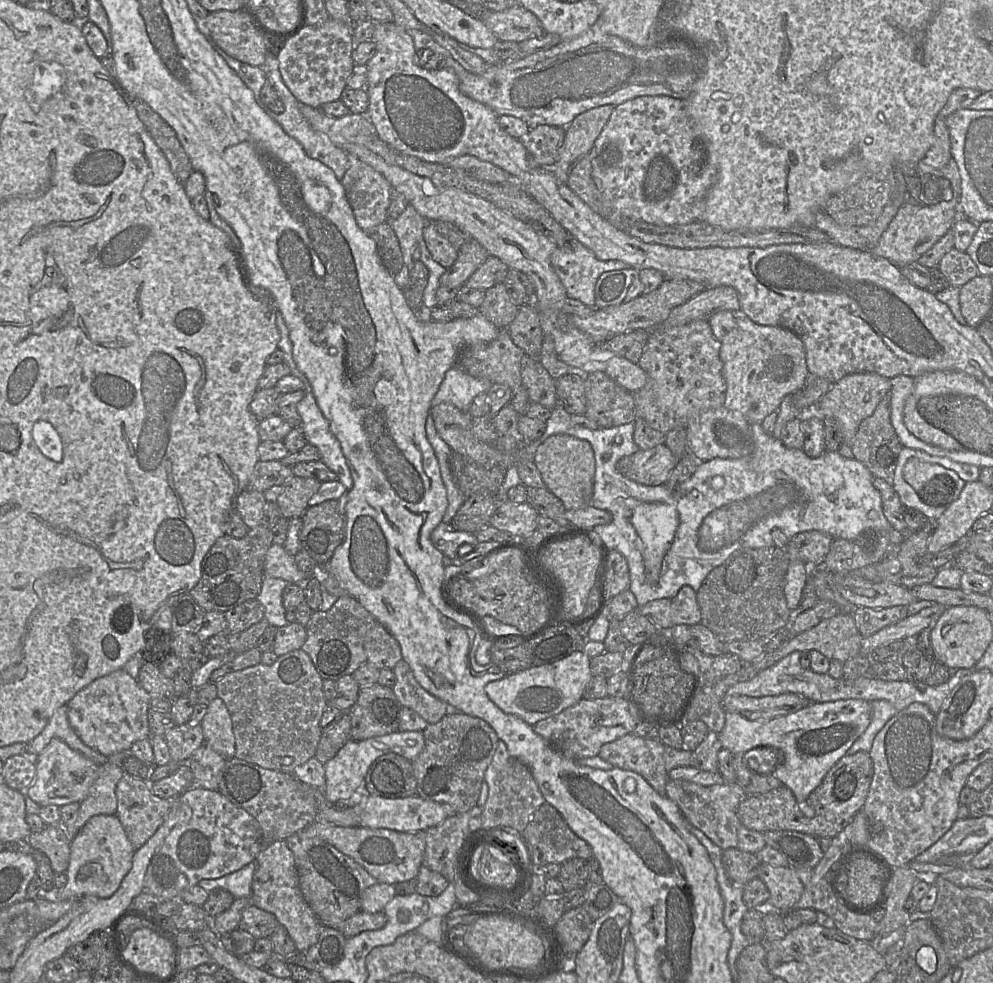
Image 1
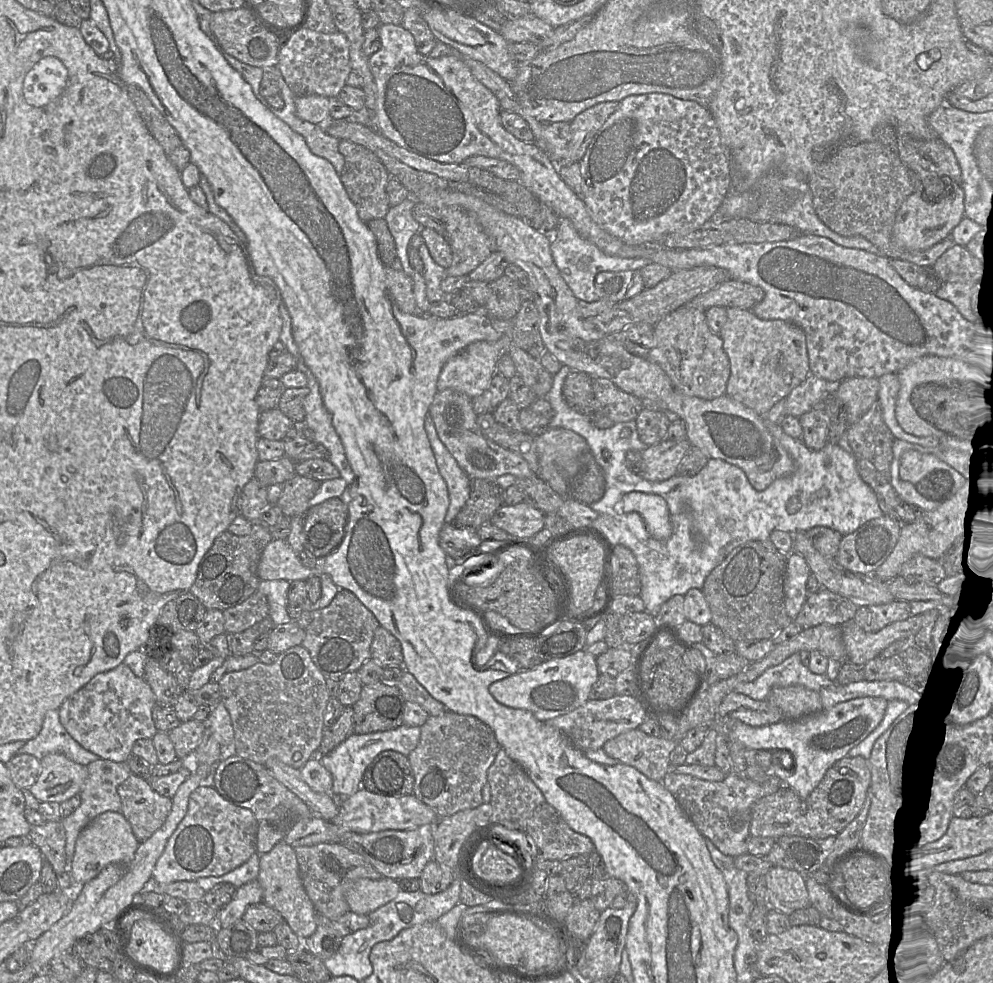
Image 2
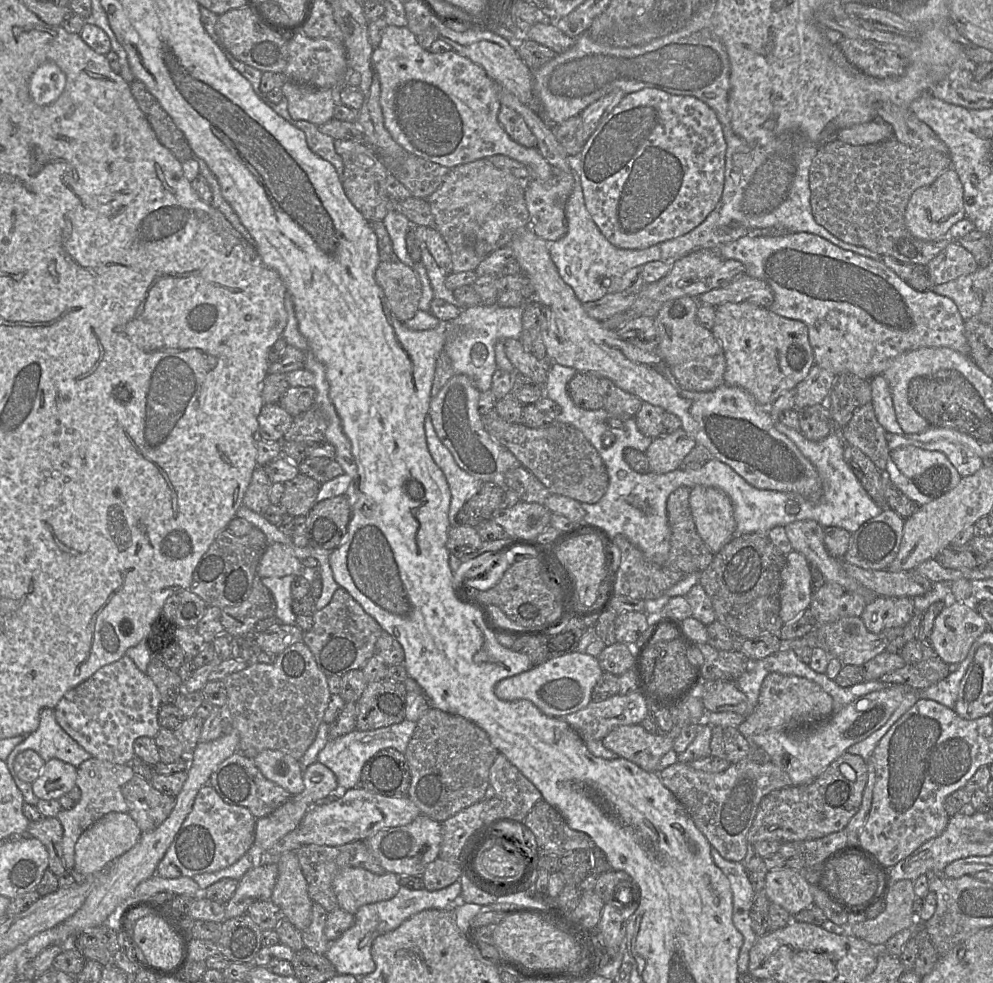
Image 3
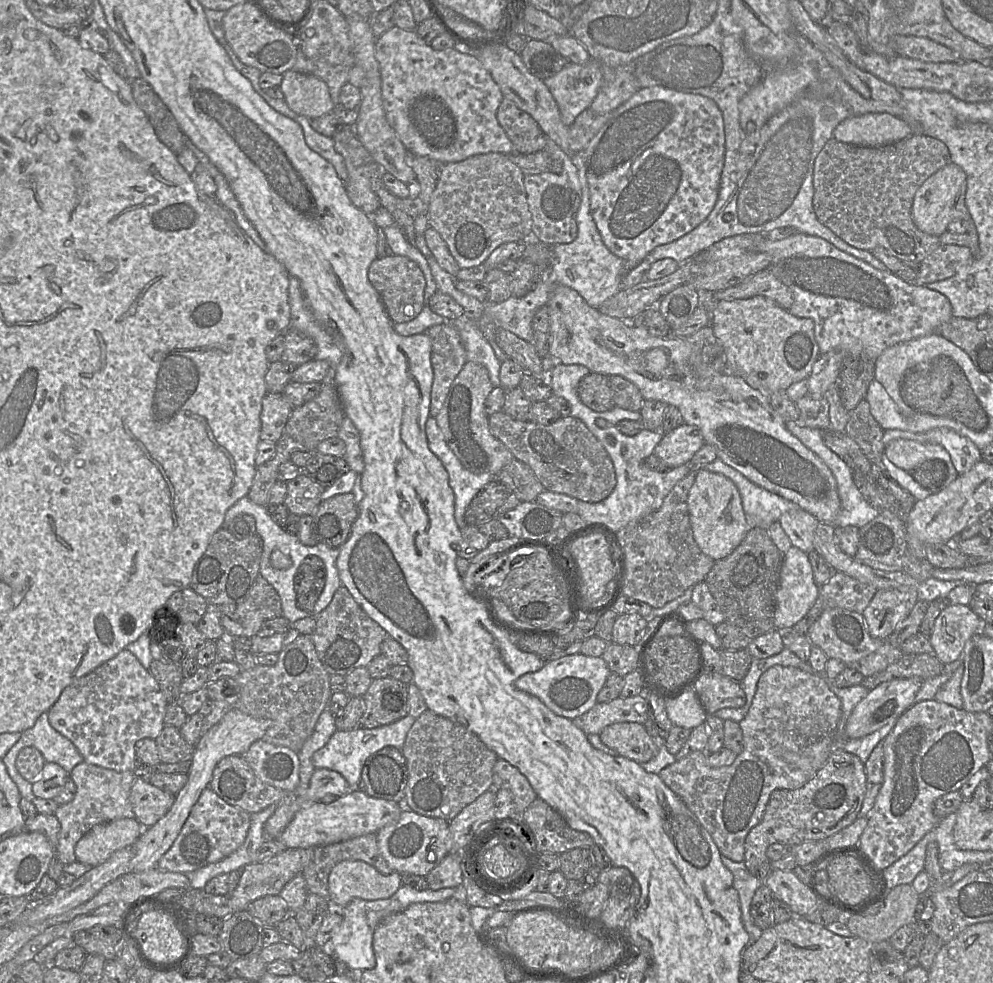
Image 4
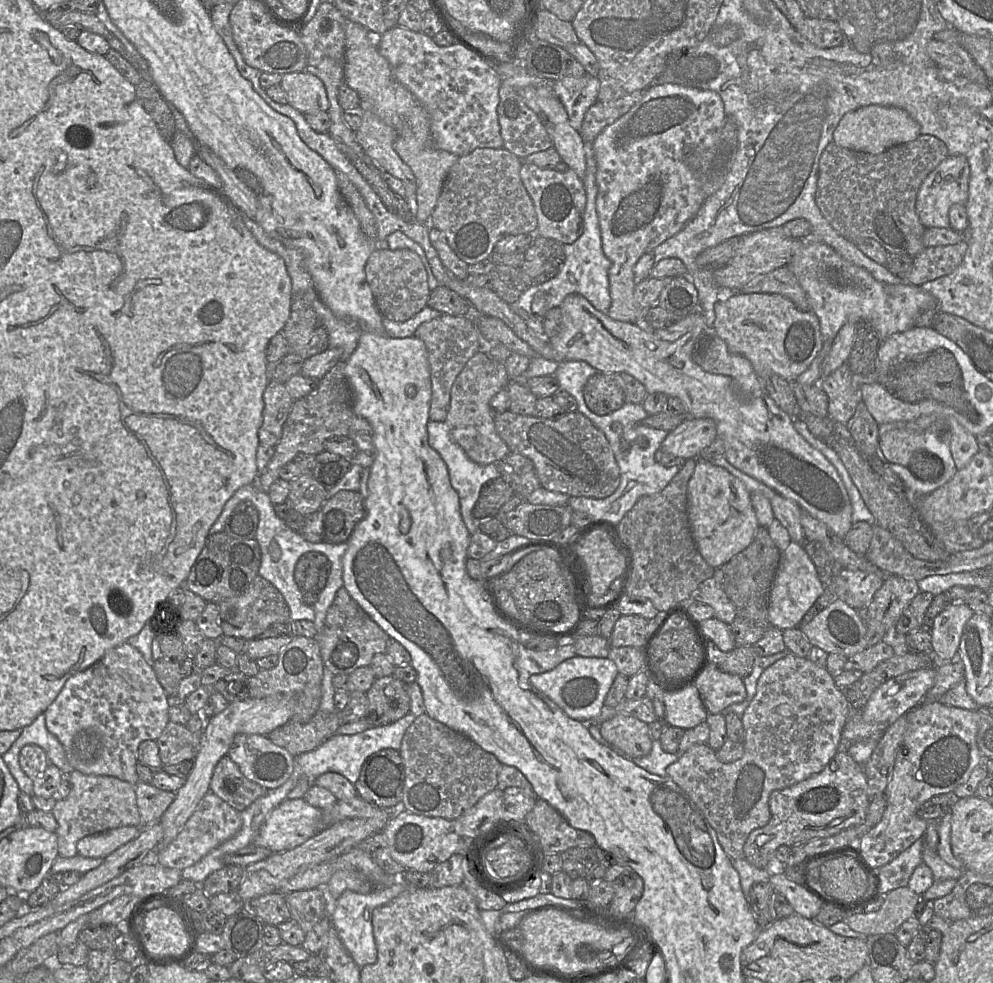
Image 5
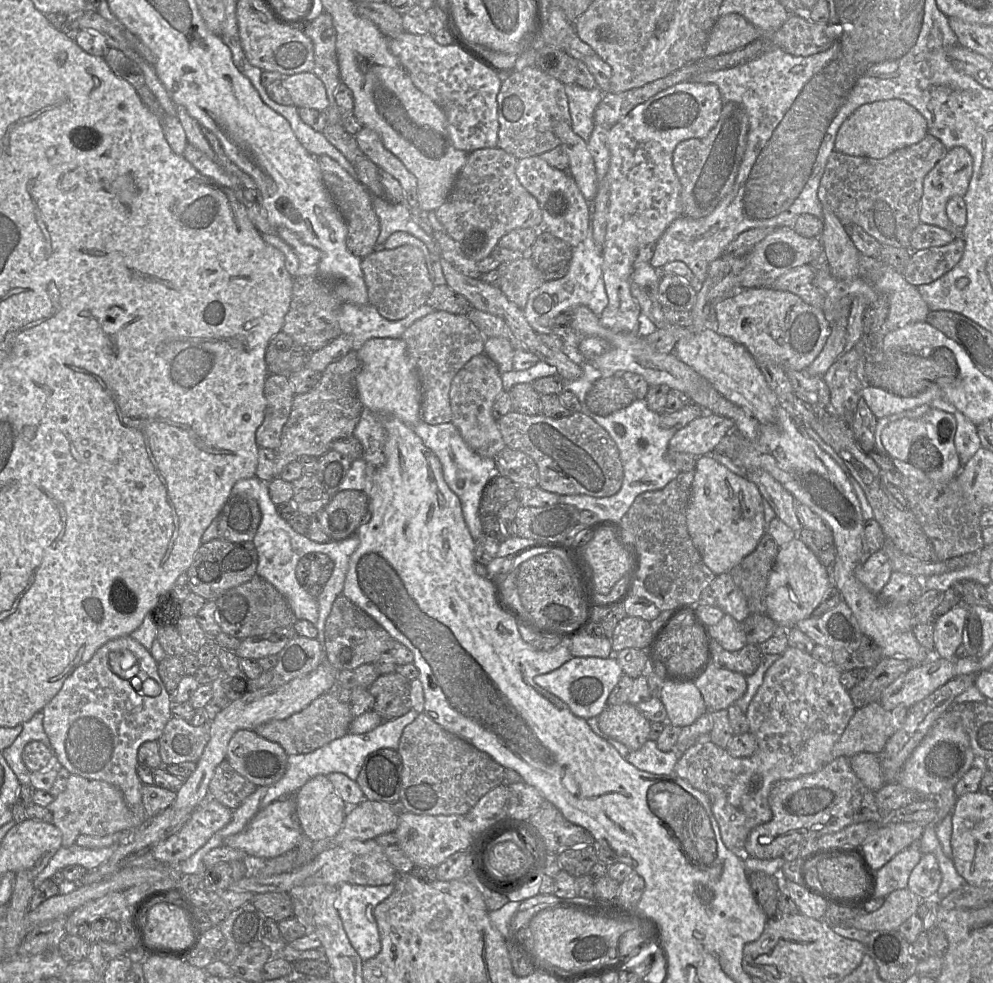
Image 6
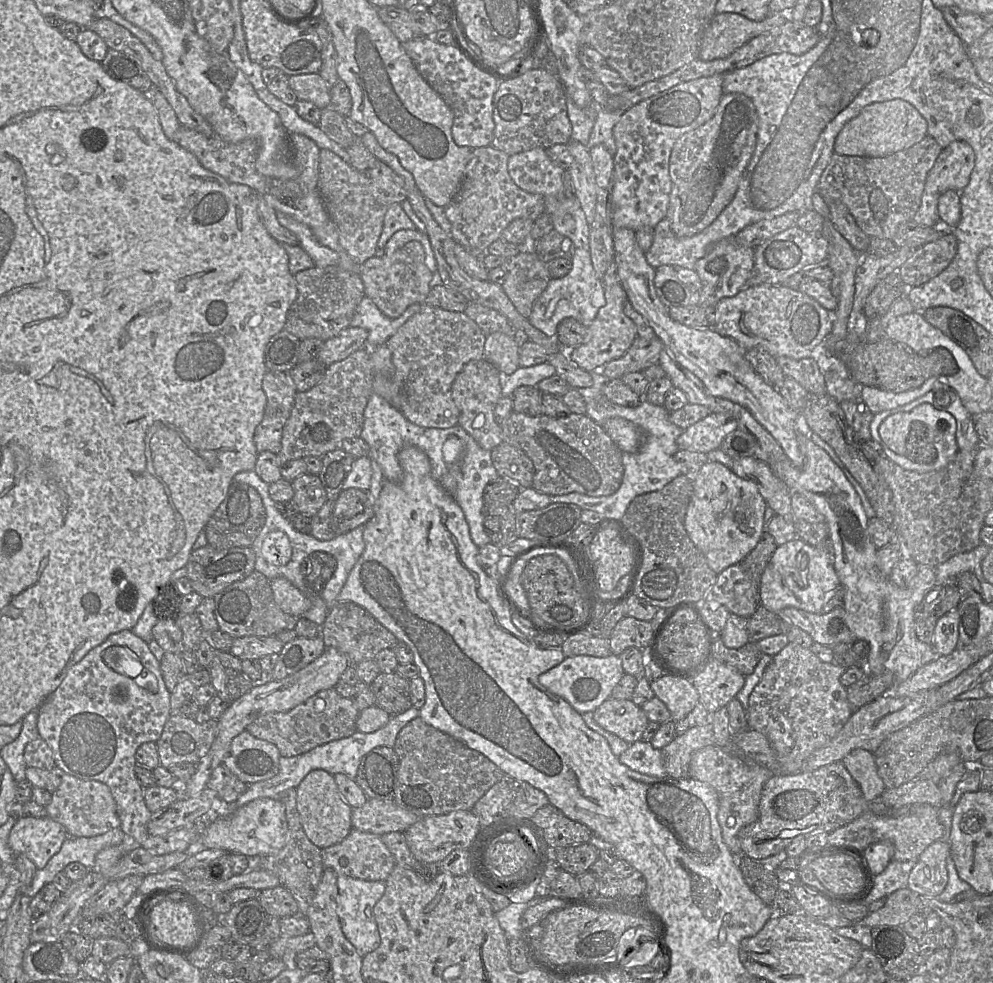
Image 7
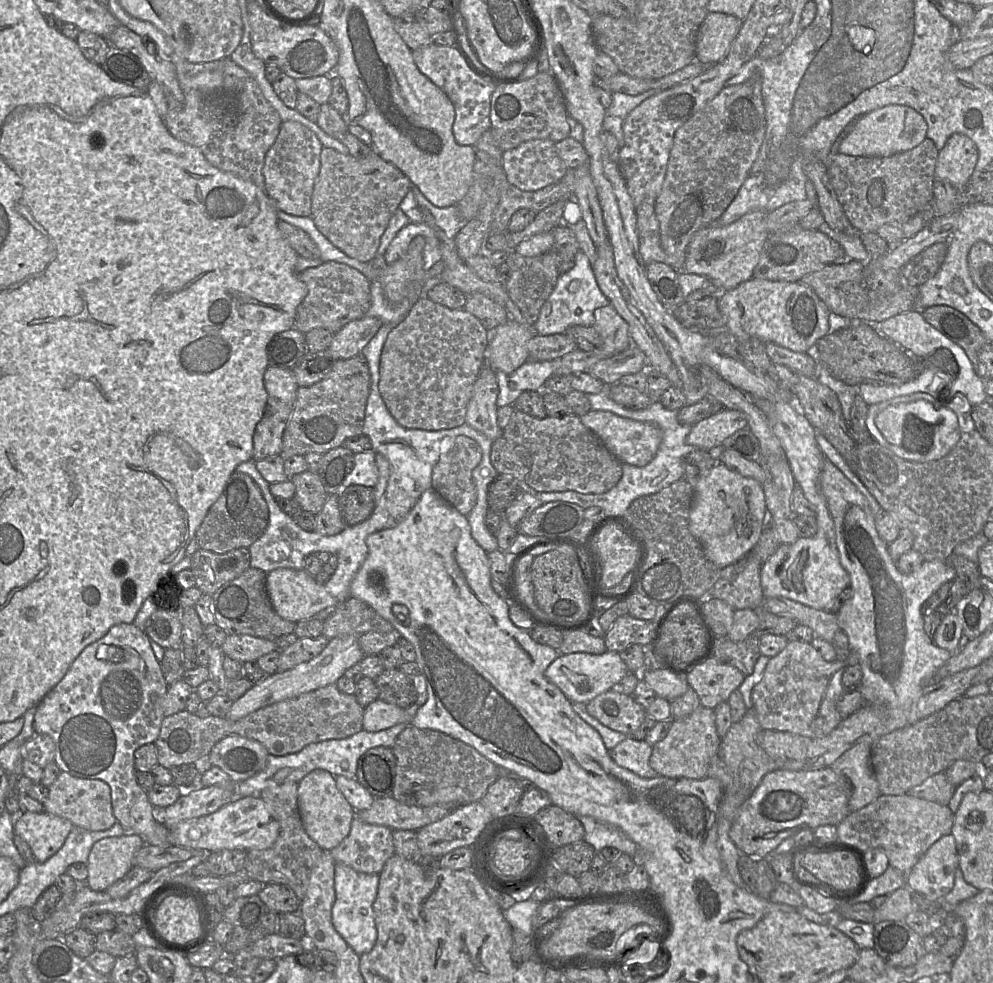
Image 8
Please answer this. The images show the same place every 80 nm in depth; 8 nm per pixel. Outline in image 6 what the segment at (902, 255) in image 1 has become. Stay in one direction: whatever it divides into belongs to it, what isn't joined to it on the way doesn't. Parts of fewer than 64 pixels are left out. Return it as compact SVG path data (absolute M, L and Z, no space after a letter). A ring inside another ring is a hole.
M954 147L947 151L945 156L936 163L924 178L923 194L921 197L919 219L921 223L934 225L957 234L957 229L951 224L946 204L954 196L963 197L967 192L973 172L973 159L964 147Z

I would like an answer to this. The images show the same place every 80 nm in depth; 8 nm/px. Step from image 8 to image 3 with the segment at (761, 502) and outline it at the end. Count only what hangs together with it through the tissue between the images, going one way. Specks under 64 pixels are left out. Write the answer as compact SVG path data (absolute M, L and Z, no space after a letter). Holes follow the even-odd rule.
M697 485L690 489L689 505L697 533L715 555L736 530L730 498L720 489Z

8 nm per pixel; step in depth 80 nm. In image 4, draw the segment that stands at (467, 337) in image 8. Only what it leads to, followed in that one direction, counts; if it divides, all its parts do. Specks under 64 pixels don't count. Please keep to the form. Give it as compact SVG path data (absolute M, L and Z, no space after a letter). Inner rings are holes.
M451 321L429 327L425 333L431 341L433 383L429 415L436 417L450 386L467 362L460 334Z

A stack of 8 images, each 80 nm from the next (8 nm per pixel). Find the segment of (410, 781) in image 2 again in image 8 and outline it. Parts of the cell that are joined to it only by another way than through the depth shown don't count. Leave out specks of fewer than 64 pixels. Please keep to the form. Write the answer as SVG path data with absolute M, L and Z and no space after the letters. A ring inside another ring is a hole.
M378 746L359 759L356 780L375 798L392 797L396 780L396 756L392 748Z

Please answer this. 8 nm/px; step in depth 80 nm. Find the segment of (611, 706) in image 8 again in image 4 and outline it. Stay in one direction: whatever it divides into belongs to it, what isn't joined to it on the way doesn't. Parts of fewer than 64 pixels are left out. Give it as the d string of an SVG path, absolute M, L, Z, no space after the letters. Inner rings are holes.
M618 722L605 727L599 734L603 744L619 755L639 764L652 759L665 739L651 737L643 724L637 722Z

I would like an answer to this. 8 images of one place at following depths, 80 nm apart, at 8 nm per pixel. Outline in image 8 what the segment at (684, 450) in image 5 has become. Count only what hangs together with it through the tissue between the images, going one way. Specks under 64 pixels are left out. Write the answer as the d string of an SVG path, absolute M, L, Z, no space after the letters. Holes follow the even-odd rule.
M723 408L718 413L693 424L686 436L686 442L697 449L708 451L721 445L727 437L747 424L745 414L738 410Z

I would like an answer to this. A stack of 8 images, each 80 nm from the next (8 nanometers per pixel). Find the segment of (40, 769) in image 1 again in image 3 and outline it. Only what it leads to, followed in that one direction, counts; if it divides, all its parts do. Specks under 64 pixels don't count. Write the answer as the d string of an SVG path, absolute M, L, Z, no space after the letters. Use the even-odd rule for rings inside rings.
M58 759L44 763L39 777L31 784L41 800L58 800L76 786L77 768Z

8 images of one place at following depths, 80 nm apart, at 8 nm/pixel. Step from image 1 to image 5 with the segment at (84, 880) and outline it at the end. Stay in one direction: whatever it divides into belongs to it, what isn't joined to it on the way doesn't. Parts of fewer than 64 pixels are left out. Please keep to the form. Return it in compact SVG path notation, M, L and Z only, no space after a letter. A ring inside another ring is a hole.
M124 826L88 835L77 843L77 853L87 858L104 859L119 847L137 837L141 827Z

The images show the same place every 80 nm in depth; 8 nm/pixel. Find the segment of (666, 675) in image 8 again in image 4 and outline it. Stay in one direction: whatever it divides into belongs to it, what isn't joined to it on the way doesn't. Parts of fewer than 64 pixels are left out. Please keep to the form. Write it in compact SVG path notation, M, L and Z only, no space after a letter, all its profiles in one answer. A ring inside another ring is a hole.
M694 688L677 698L665 701L667 715L673 725L693 729L704 723L708 713L702 706Z

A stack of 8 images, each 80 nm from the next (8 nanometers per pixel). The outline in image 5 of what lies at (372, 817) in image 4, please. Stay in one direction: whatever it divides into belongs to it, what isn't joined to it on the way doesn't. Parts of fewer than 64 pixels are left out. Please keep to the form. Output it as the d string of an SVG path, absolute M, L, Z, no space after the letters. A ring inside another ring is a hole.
M358 795L346 801L338 800L331 809L324 811L310 805L304 798L285 799L268 814L252 844L268 848L272 853L291 850L332 824L350 818L371 818L377 815L379 809L383 808Z

